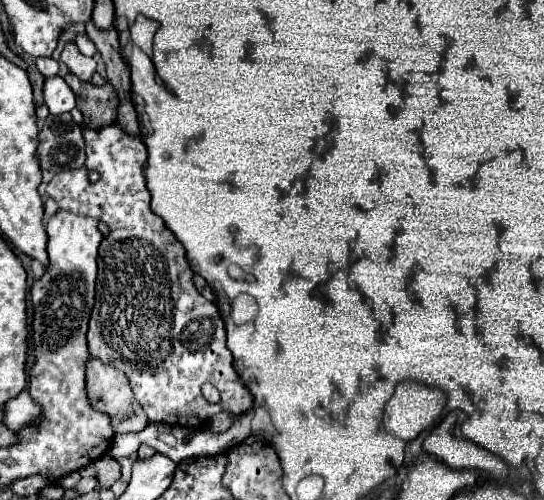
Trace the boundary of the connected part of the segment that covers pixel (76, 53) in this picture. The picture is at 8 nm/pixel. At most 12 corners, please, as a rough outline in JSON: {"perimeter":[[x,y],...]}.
{"perimeter":[[74,42],[62,50],[62,62],[80,80],[90,82],[94,58],[84,56]]}

